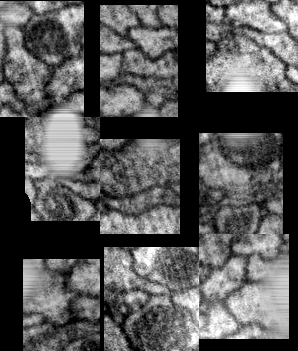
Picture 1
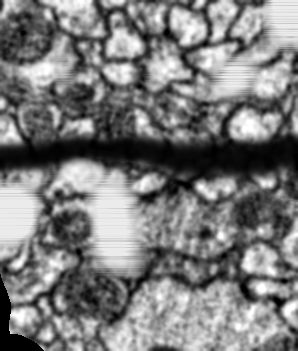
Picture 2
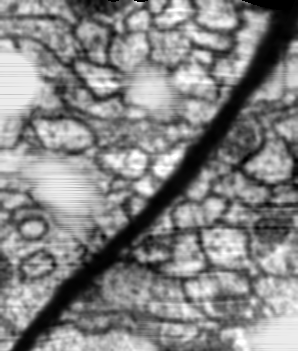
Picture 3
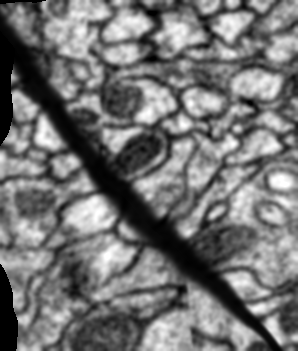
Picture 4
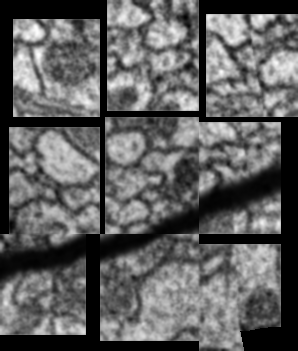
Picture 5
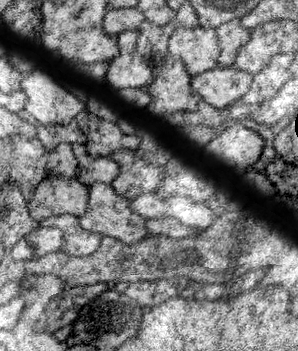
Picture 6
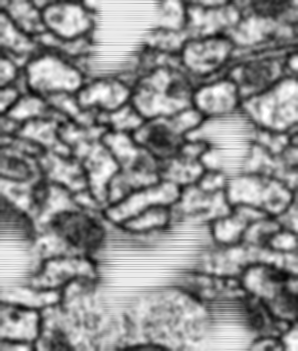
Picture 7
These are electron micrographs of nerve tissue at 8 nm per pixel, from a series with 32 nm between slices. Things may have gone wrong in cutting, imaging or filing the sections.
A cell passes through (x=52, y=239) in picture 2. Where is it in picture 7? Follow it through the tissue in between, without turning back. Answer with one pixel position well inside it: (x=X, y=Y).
(x=228, y=232)

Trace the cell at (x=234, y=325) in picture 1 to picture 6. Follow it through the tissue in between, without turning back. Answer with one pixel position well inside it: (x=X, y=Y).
(x=107, y=214)

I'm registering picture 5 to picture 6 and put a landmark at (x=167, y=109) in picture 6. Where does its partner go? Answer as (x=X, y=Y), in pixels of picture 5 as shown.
(x=214, y=81)

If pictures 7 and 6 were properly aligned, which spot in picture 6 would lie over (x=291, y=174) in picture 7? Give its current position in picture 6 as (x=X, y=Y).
(x=31, y=171)

